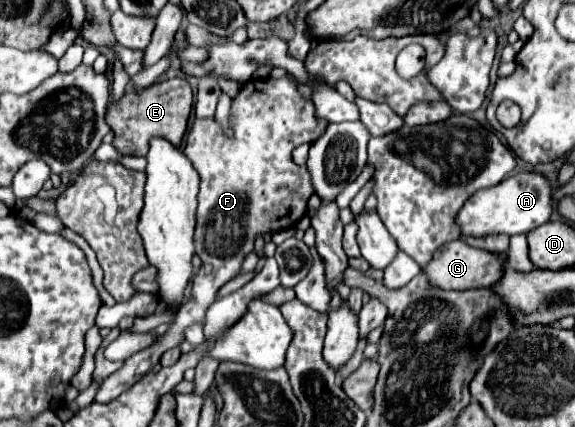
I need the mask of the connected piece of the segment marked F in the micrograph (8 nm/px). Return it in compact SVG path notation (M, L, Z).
M286 73L280 79L250 79L242 85L236 99L232 99L228 123L234 131L232 137L222 133L222 125L214 117L194 119L186 135L184 153L194 163L200 175L200 193L196 209L194 249L202 259L202 267L194 277L192 299L186 301L170 329L156 337L156 341L134 353L124 365L104 379L96 401L110 403L142 375L152 371L162 353L178 347L184 341L184 329L202 323L206 309L216 301L216 291L240 273L244 257L254 249L258 235L272 235L282 229L294 227L306 215L306 203L314 193L310 171L306 165L296 165L292 151L298 145L314 143L326 131L328 121L318 119L314 103L298 91L296 79Z

